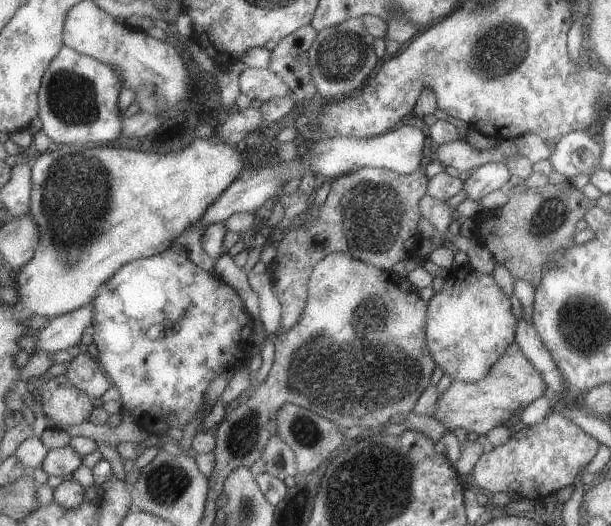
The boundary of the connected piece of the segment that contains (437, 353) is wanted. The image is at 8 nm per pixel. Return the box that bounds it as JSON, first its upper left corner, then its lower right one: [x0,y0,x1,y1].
[424,265,516,382]

